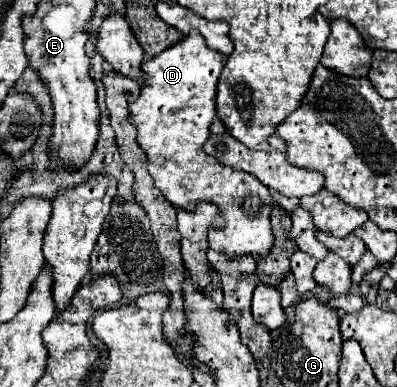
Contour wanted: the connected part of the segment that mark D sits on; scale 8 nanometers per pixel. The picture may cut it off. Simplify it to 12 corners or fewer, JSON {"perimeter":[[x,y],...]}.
{"perimeter":[[190,32],[142,64],[130,122],[168,202],[212,250],[266,256],[272,196],[204,152],[224,56]]}

